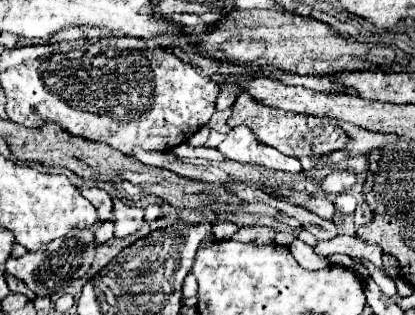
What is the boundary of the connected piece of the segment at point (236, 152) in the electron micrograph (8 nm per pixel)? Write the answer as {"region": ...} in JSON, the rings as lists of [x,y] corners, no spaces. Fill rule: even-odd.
{"region":[[[246,126],[232,128],[232,132],[218,144],[218,152],[226,154],[226,158],[236,160],[236,162],[248,162],[248,164],[262,164],[266,168],[276,168],[284,172],[302,172],[300,162],[292,156],[280,154],[272,146],[264,146],[256,140],[252,130]]]}

